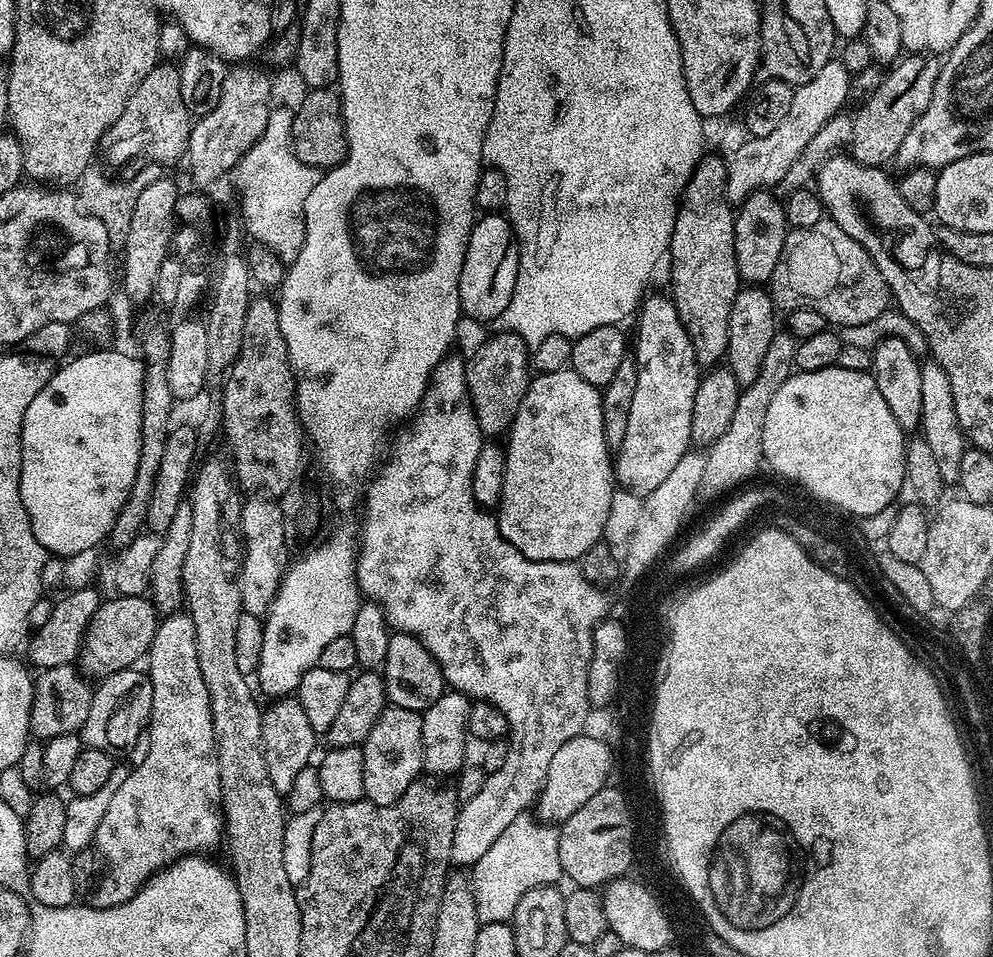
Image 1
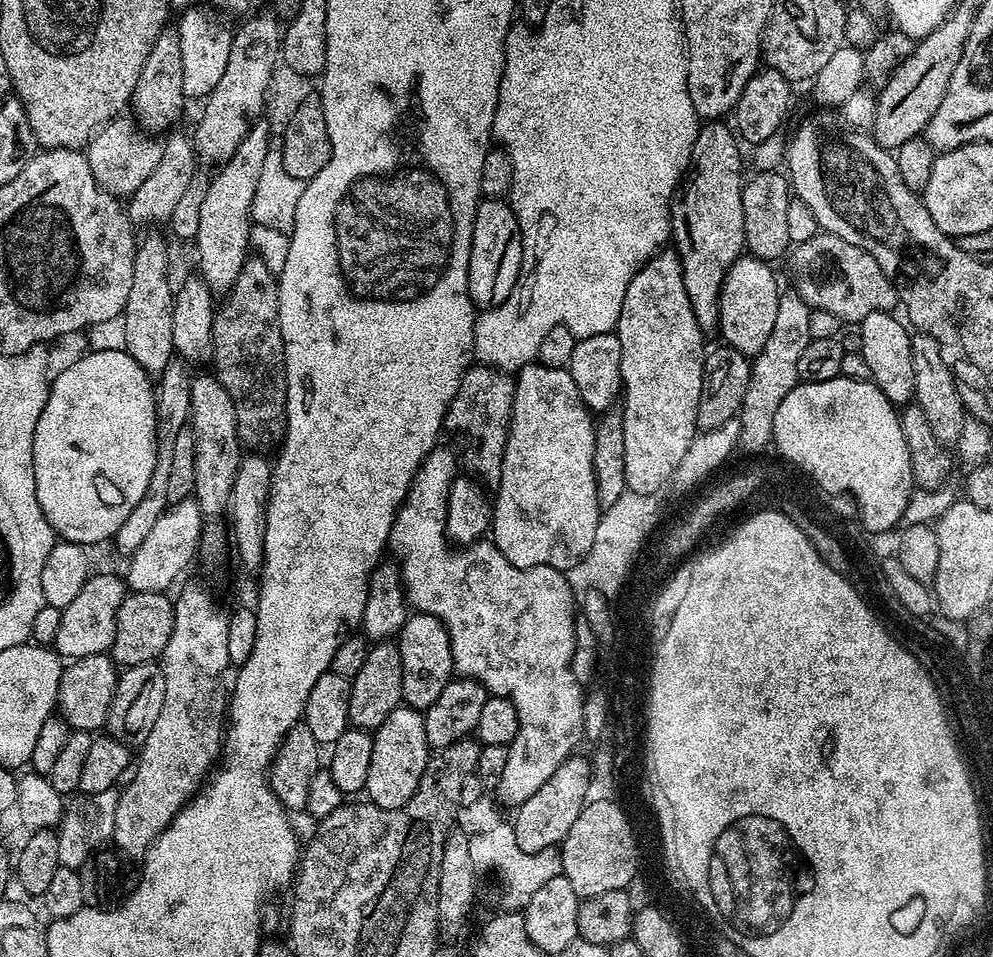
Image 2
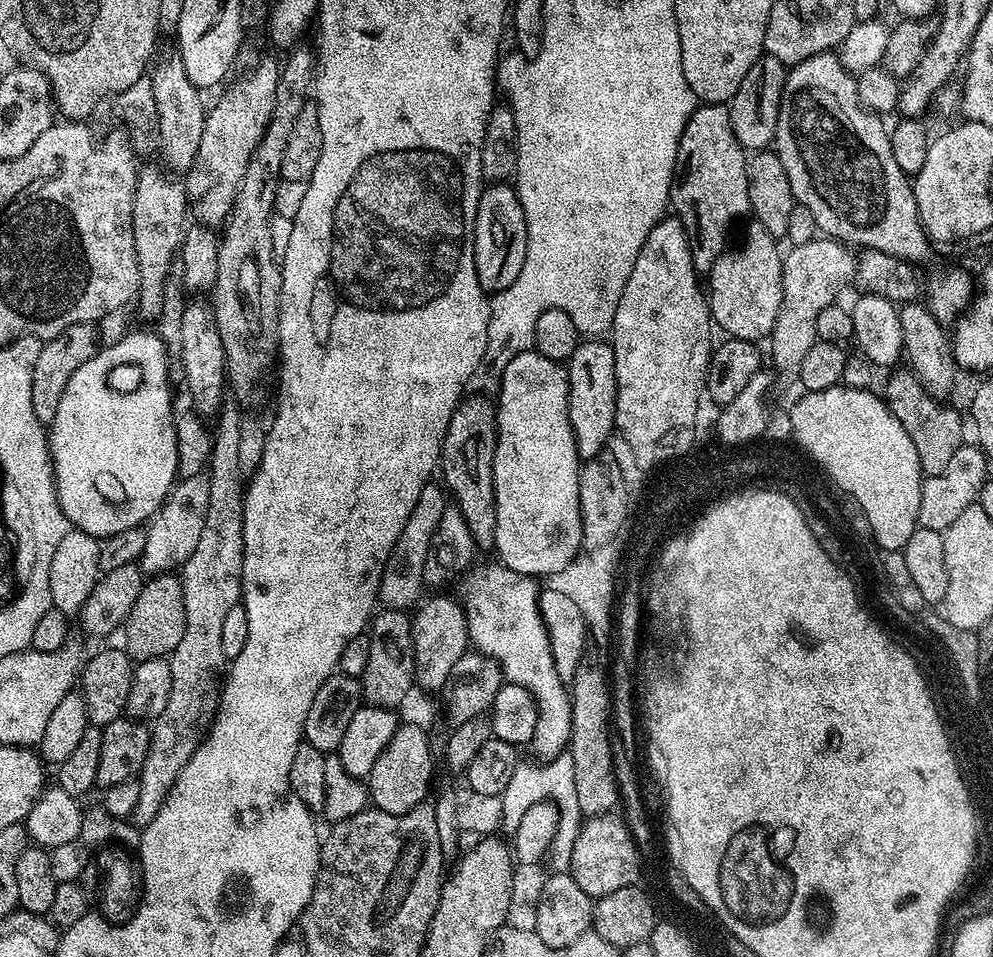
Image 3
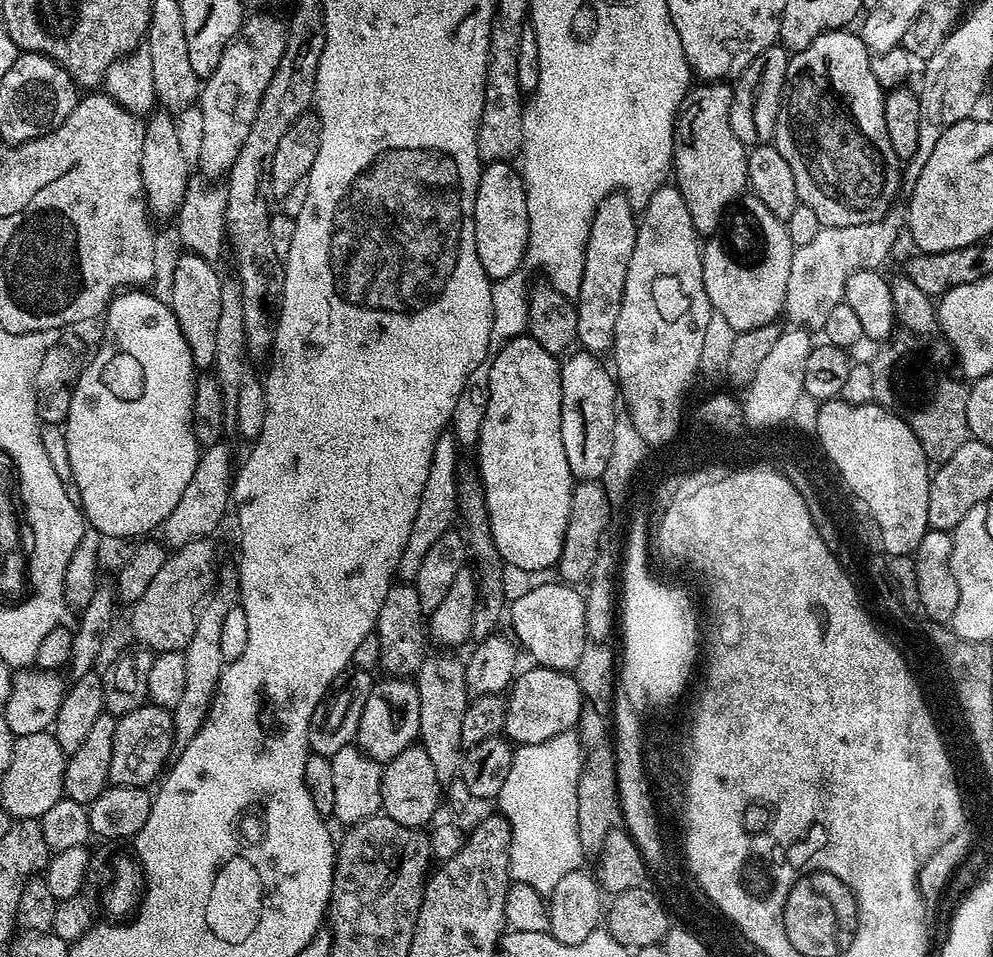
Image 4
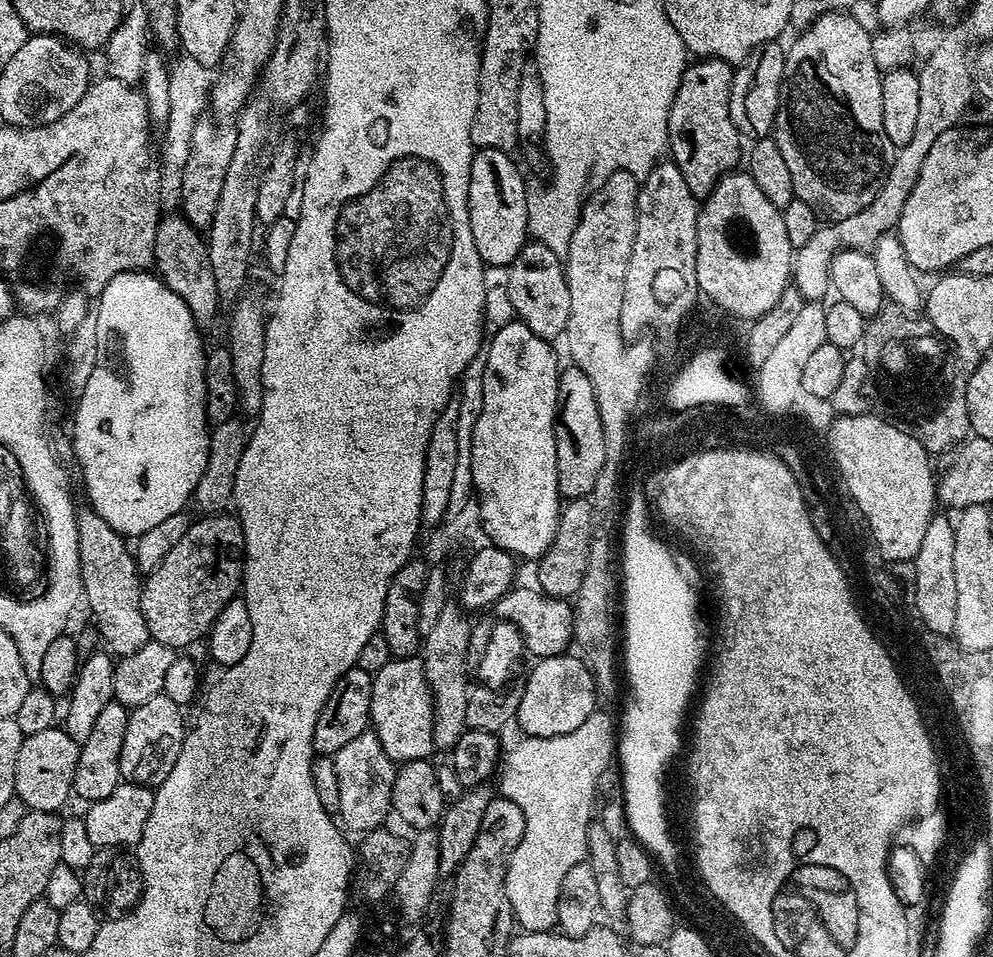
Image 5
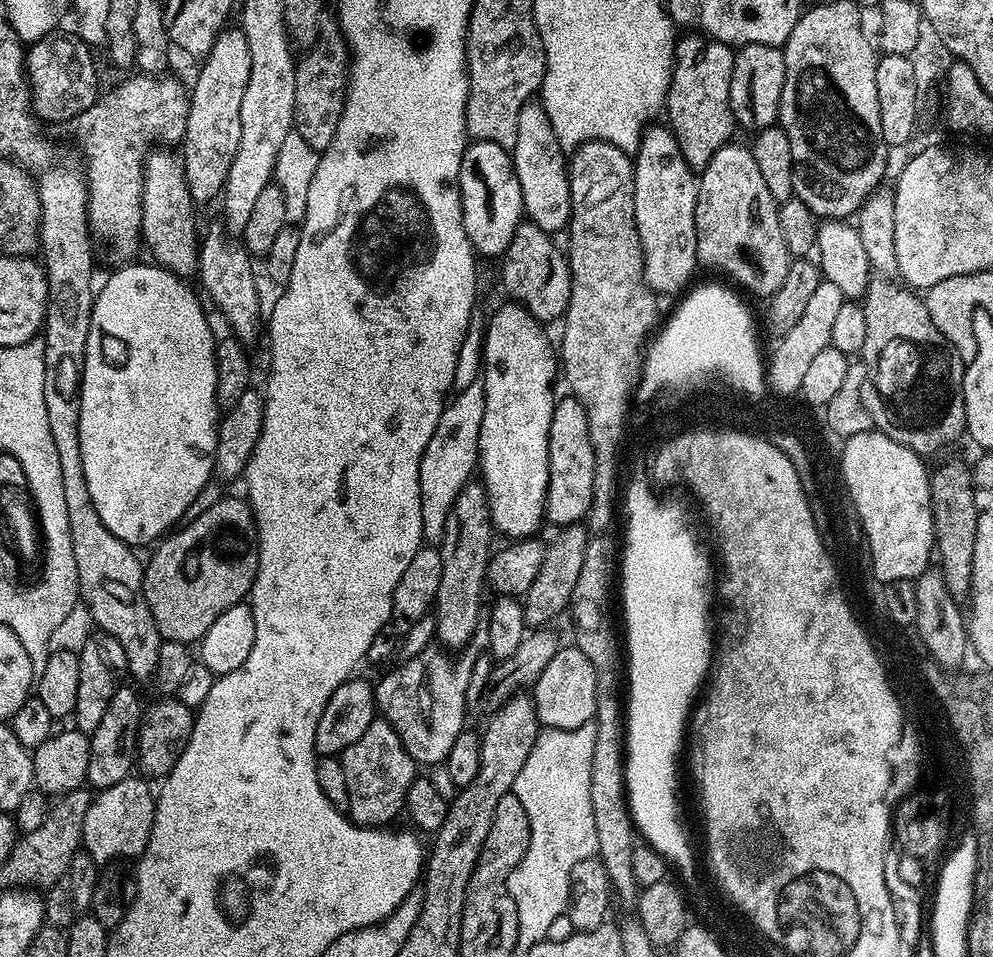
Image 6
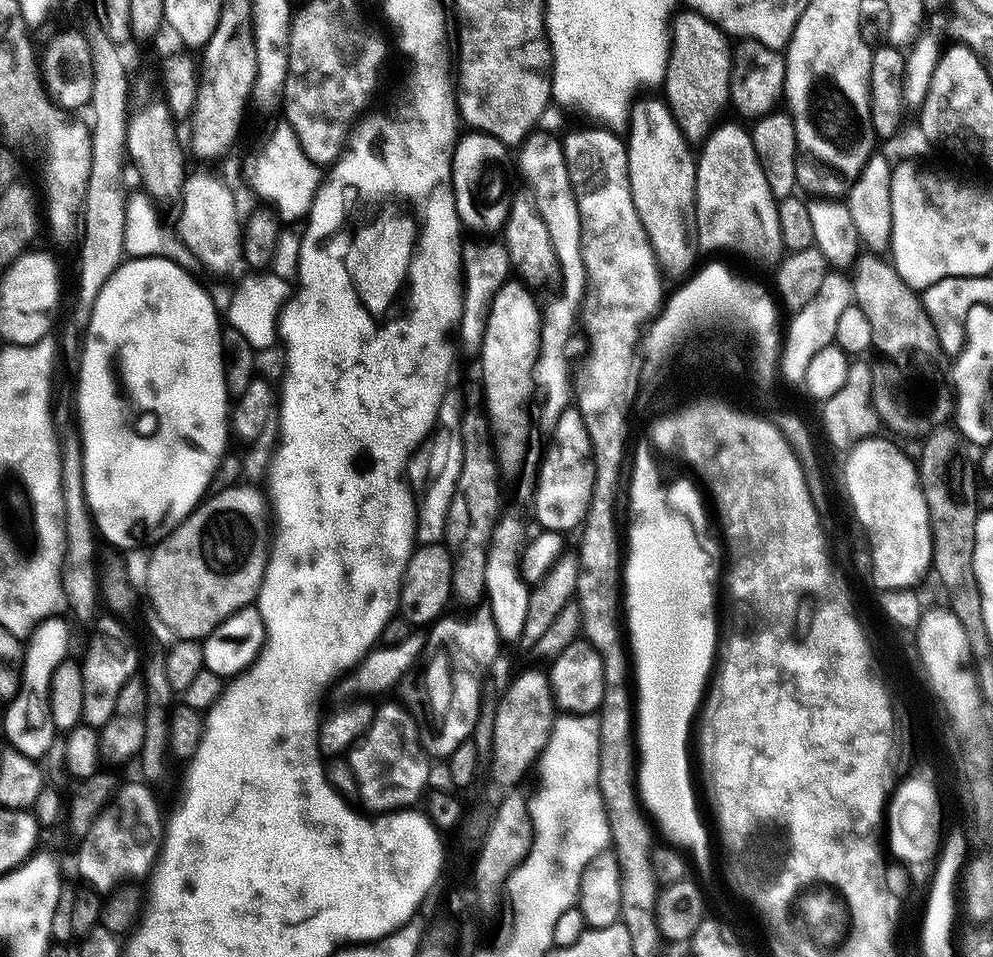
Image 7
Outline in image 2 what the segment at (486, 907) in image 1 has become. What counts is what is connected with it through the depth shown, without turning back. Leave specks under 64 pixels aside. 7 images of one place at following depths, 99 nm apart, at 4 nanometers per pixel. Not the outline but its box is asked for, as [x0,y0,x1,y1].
[470,822,564,910]

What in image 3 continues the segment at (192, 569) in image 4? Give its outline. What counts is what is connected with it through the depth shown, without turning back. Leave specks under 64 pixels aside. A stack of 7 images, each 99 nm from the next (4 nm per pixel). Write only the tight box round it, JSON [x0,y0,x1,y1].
[122,574,186,661]

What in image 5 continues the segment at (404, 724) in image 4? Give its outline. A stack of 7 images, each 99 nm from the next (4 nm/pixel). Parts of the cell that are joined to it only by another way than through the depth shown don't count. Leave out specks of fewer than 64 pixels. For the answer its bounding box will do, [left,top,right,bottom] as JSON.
[371,655,436,762]

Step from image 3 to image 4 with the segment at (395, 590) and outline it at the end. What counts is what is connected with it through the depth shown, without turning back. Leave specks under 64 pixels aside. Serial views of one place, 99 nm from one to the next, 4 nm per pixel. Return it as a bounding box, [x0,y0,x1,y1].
[398,430,460,581]

